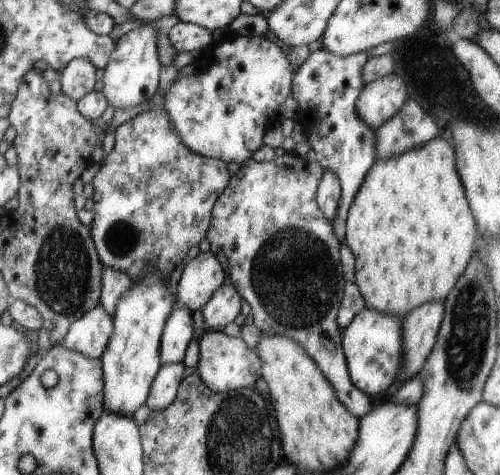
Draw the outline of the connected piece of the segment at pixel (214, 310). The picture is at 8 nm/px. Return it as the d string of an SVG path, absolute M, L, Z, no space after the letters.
M225 285L216 290L214 297L202 308L202 315L210 327L226 327L230 321L242 318L243 296L234 285Z

